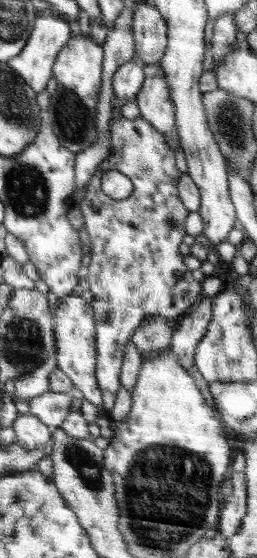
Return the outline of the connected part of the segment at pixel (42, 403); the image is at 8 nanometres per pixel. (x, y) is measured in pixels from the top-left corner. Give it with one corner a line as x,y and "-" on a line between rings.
47,392
32,398
29,402
29,414
39,418
49,428
63,425
71,409
71,395
67,393

